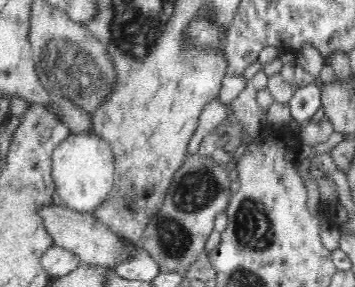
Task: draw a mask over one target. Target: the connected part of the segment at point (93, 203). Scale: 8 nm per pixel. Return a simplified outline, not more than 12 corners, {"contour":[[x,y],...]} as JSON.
{"contour":[[93,131],[52,154],[62,204],[91,213],[111,194],[115,162]]}

